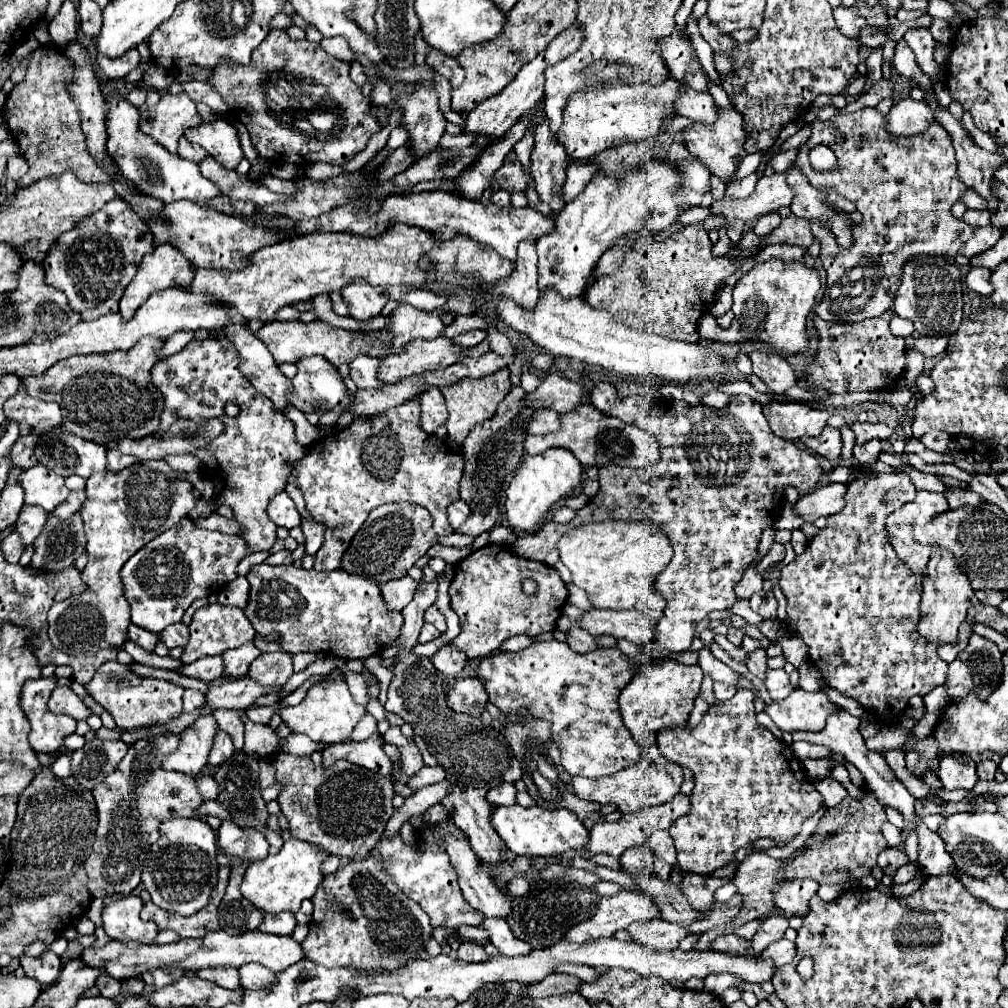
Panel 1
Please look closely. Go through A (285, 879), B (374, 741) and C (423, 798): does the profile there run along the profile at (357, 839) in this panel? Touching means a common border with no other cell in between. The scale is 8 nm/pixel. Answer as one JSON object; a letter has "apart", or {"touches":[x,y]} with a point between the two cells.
{"A":{"touches":[310,844]},"B":{"touches":[358,766]},"C":{"touches":[387,822]}}

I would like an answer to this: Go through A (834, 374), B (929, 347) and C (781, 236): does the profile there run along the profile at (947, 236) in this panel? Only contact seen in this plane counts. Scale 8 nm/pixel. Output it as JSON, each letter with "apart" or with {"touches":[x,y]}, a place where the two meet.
{"A":{"touches":[850,322]},"B":"apart","C":{"touches":[811,230]}}

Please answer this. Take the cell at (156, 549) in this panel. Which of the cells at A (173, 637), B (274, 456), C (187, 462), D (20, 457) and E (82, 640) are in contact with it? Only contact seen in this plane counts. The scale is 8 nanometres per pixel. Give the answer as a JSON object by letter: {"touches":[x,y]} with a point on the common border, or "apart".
{"A":{"touches":[168,625]},"B":{"touches":[244,542]},"C":"apart","D":"apart","E":{"touches":[131,556]}}

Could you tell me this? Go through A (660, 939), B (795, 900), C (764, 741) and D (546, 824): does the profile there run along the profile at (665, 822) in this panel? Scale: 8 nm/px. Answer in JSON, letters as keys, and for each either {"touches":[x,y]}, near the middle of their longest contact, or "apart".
{"A":"apart","B":"apart","C":{"touches":[684,815]},"D":{"touches":[589,839]}}

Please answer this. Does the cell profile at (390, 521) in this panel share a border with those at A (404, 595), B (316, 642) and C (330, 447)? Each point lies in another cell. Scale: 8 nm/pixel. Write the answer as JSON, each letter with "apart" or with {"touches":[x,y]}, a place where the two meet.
{"A":{"touches":[394,579]},"B":{"touches":[360,574]},"C":{"touches":[388,503]}}

